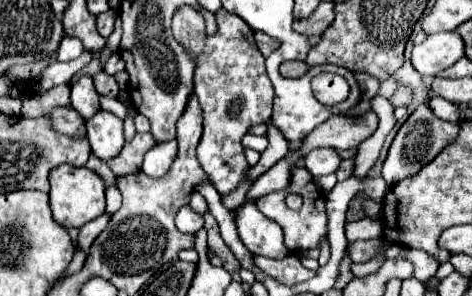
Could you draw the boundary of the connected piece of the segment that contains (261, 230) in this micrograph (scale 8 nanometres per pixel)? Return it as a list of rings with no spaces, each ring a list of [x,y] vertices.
[[[245,201],[237,211],[235,211],[235,225],[239,239],[243,245],[263,257],[271,259],[283,259],[289,255],[287,247],[283,245],[283,231],[281,227],[267,219],[253,201]]]

